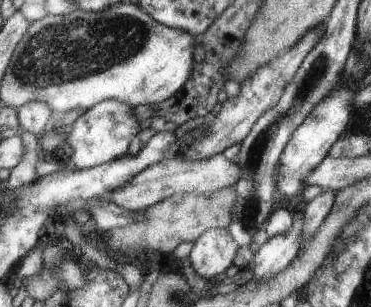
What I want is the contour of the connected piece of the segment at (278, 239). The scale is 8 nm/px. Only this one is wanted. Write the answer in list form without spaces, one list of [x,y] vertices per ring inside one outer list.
[[[301,212],[294,213],[288,232],[271,236],[260,245],[246,266],[253,271],[252,278],[263,281],[284,268],[298,254],[298,248],[302,245],[303,220]]]

